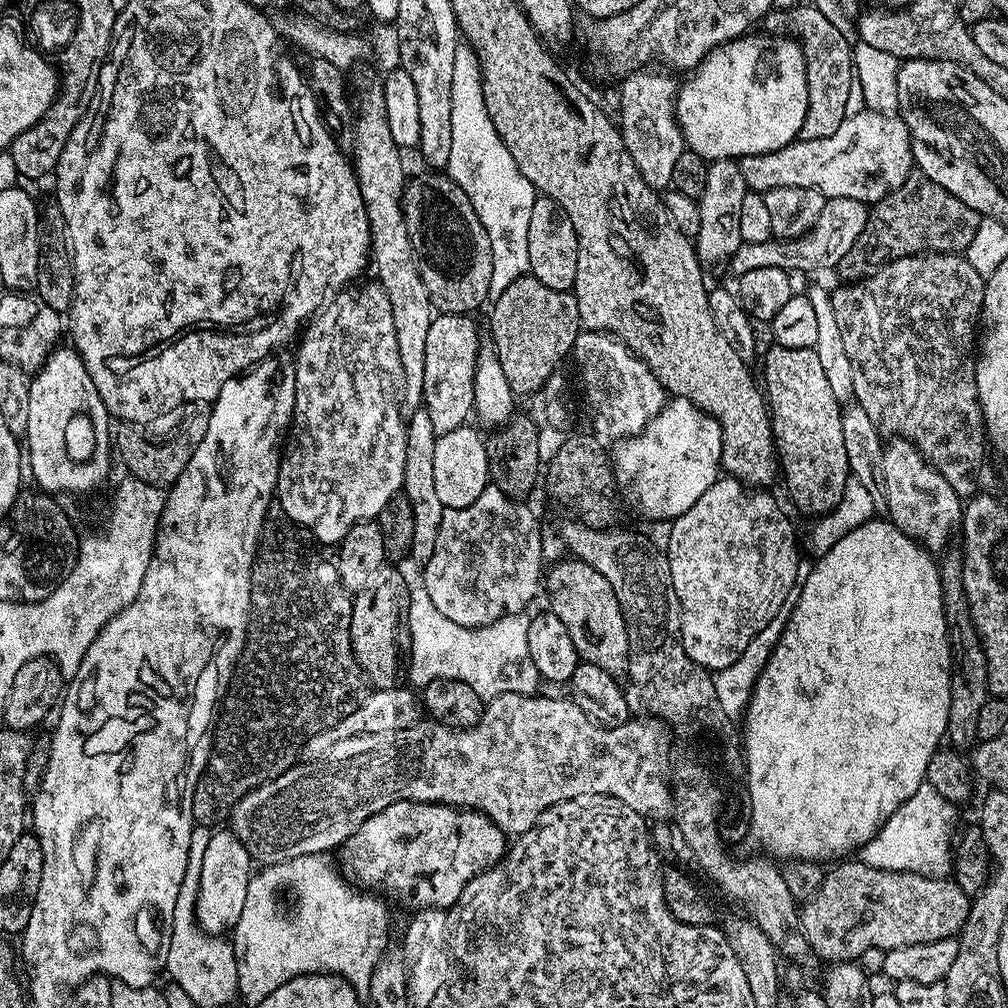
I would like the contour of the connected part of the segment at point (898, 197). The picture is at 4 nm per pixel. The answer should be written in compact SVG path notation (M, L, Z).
M909 178L900 188L894 189L888 196L882 197L879 203L874 203L870 208L867 227L874 232L876 243L877 261L882 258L905 257L906 252L917 252L927 247L938 249L962 248L965 245L977 243L979 228L982 225L982 217L973 209L968 212L970 206L962 202L954 194L950 194L940 184L921 179L921 184L915 184L915 179Z

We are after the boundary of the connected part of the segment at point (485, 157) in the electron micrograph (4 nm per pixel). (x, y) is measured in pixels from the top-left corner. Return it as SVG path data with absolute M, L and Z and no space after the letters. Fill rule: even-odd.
M468 60L454 62L453 74L453 106L451 107L451 133L453 142L450 145L450 158L446 167L447 175L469 196L474 211L482 220L490 236L493 246L493 278L490 280L489 297L501 296L510 285L528 272L528 235L530 234L530 210L534 210L534 202L538 195L536 187L518 170L518 162L514 162L514 154L504 145L504 137L498 134L490 114L486 110L482 84L476 84L476 68L468 64Z

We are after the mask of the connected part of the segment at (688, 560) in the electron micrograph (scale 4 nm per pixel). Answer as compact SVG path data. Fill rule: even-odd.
M731 474L721 475L694 506L670 524L672 533L668 536L666 555L674 590L680 591L688 609L682 629L685 635L683 650L694 665L705 669L712 666L726 668L738 662L747 647L757 643L756 636L762 635L772 623L777 623L776 608L785 611L788 595L798 584L796 540L789 522L780 518L784 512L779 502L768 492L751 492L748 488L751 487L745 481ZM768 580L776 580L776 604L772 604L772 588L756 588L756 584L768 584Z

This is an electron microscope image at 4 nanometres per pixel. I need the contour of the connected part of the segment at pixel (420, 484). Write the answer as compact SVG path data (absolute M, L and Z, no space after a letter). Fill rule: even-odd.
M421 408L412 413L407 429L408 440L403 489L413 507L413 518L415 519L414 539L416 541L409 548L408 554L416 556L416 560L425 565L433 557L437 532L440 529L440 522L444 513L444 507L438 498L433 470L433 456L438 438L433 430L433 424L429 420L429 412L426 408Z

